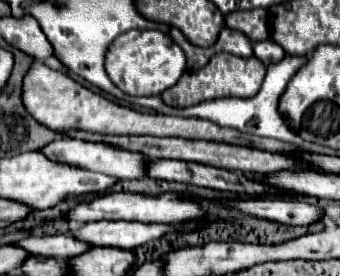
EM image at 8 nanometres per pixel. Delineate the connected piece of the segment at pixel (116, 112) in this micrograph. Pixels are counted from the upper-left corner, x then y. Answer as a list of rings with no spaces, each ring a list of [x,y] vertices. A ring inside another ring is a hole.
[[[33,61],[29,71],[23,77],[21,101],[31,117],[53,131],[63,129],[83,129],[93,133],[107,135],[153,135],[153,137],[183,137],[183,139],[207,139],[207,141],[229,141],[239,143],[239,131],[219,127],[211,121],[203,119],[185,119],[185,117],[169,117],[159,113],[141,113],[129,107],[121,107],[105,99],[103,95],[79,85],[63,71],[53,71],[41,61]],[[229,135],[229,139],[227,139]]]

